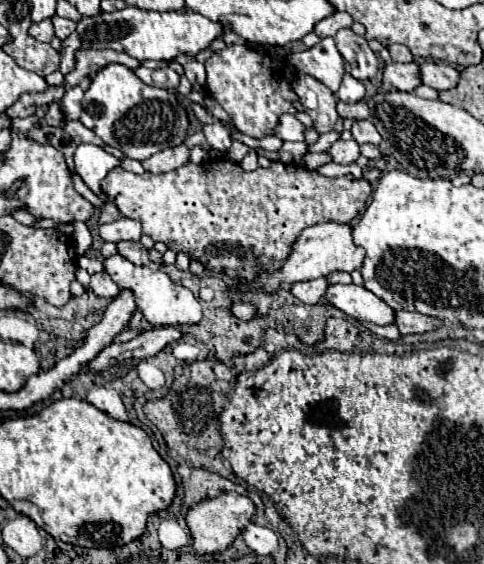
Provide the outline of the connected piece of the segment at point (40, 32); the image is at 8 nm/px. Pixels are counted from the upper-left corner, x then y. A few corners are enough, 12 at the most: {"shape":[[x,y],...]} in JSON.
{"shape":[[49,19],[33,23],[29,35],[49,43],[53,39],[53,25]]}

